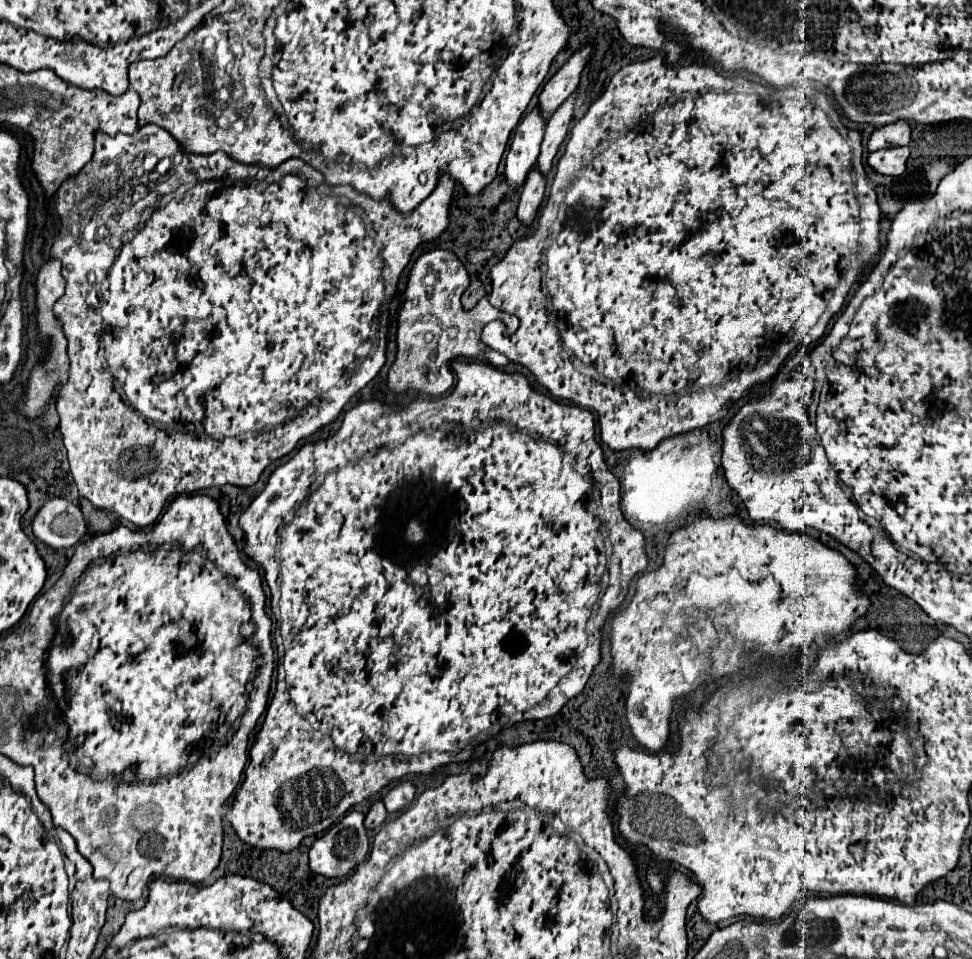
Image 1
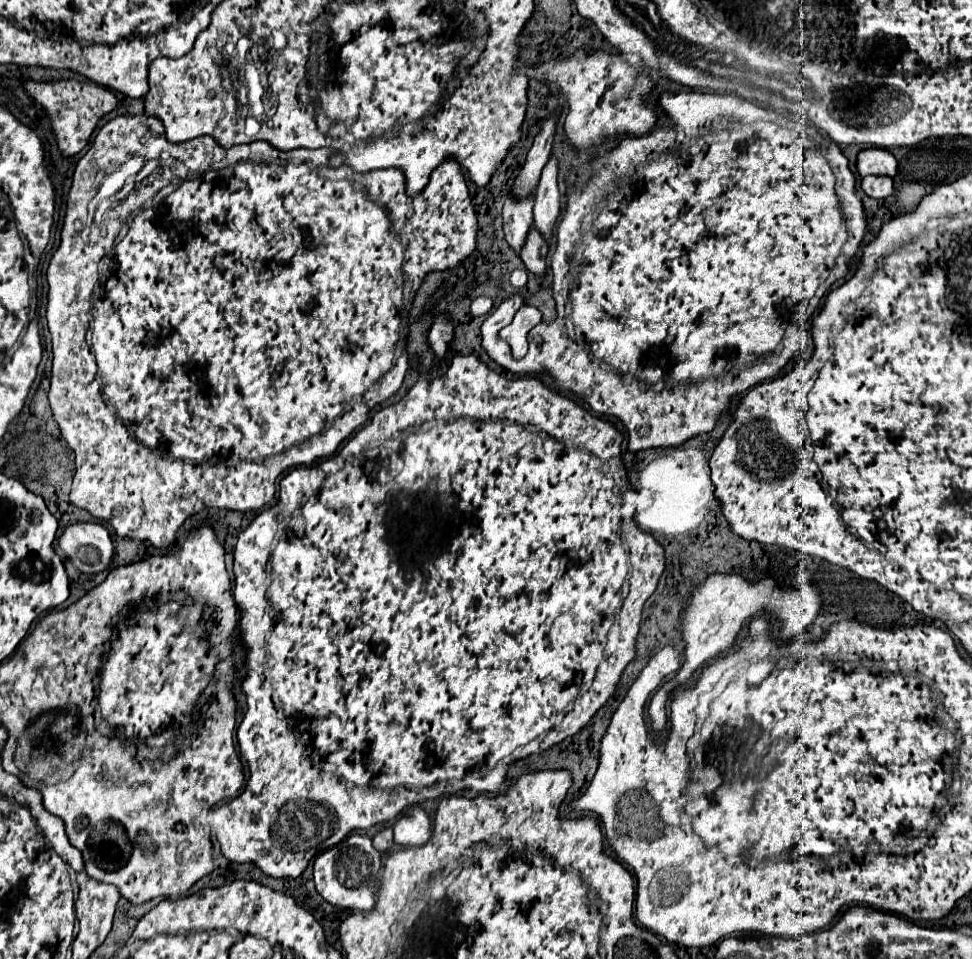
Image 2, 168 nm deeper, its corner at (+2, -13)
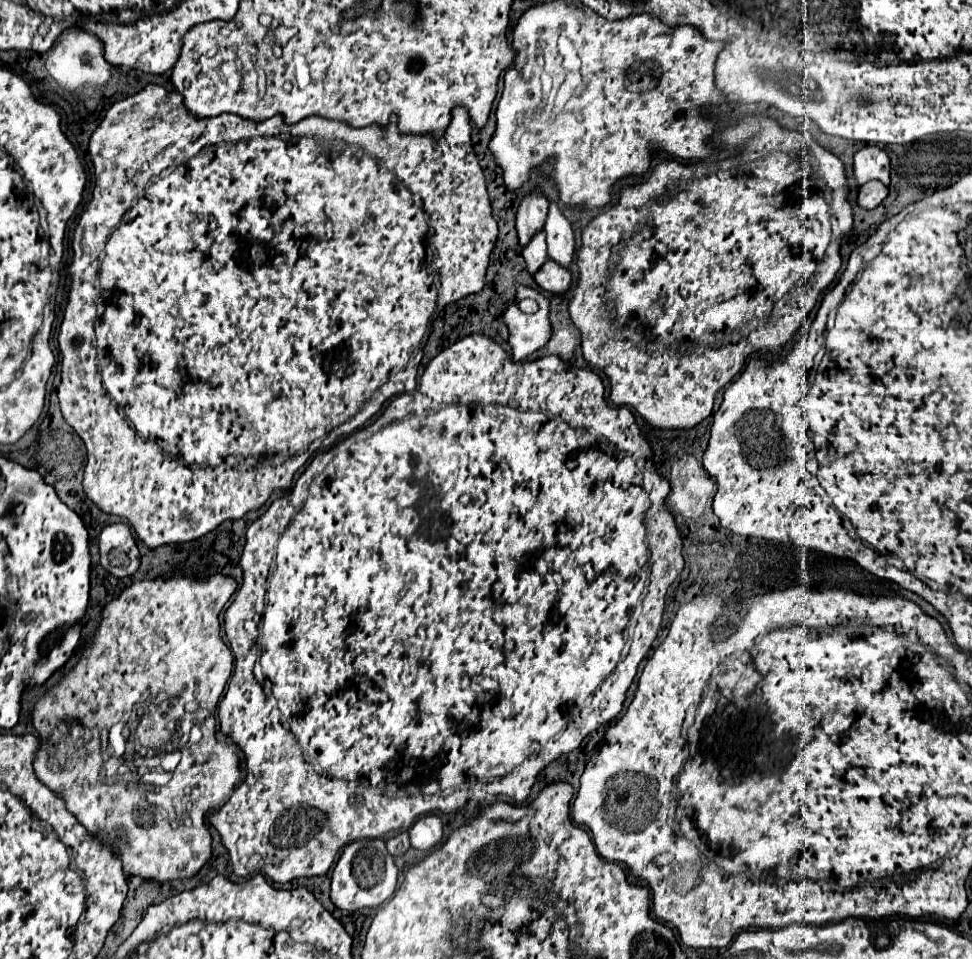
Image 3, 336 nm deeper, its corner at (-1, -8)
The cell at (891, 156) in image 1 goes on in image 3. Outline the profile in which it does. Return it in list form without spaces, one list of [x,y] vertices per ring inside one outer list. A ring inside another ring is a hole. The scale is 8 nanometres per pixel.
[[[867,182],[865,186],[859,188],[857,206],[863,210],[873,210],[885,200],[885,196],[887,196],[887,186],[883,186],[881,182]]]

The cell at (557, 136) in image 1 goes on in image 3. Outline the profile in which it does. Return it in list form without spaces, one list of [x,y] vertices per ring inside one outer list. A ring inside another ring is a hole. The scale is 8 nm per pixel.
[[[555,204],[549,206],[545,234],[549,258],[561,264],[563,268],[571,268],[571,264],[575,262],[575,234],[571,230],[569,220],[561,214],[561,210]]]

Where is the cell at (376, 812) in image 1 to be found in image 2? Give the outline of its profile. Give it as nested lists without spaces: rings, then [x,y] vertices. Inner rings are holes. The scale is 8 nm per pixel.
[[[388,825],[388,827],[384,827],[382,831],[378,831],[376,835],[374,835],[374,849],[378,849],[380,853],[386,853],[392,845],[394,845],[394,839],[392,839],[392,827]]]

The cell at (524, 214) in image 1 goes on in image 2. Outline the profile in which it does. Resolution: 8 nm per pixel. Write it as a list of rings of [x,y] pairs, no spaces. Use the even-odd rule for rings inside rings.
[[[532,227],[524,239],[524,245],[520,249],[520,259],[526,265],[528,271],[534,275],[544,275],[546,269],[546,253],[548,253],[548,243],[540,235],[536,227]]]

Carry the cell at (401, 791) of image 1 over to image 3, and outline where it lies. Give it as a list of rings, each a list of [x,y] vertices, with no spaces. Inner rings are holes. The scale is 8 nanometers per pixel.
[[[435,814],[423,816],[411,826],[409,836],[411,836],[413,848],[431,850],[443,842],[443,824],[441,824],[439,816],[435,816]]]

